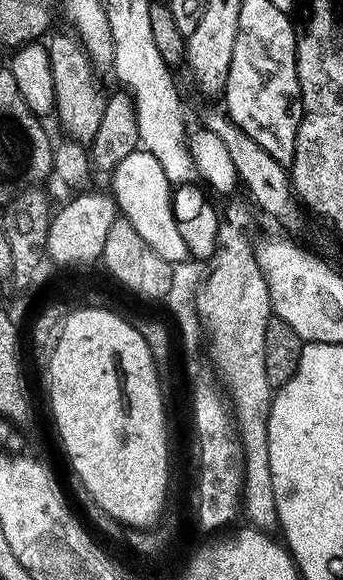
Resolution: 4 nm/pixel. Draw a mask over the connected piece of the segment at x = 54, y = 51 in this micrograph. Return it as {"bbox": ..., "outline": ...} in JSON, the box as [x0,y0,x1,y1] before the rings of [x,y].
{"bbox":[47,32,107,144],"outline":[[[72,32],[55,34],[47,42],[51,56],[51,77],[55,80],[55,118],[61,121],[61,126],[70,139],[89,144],[103,121],[107,94],[101,91],[101,86],[97,83],[98,71],[80,38]]]}

